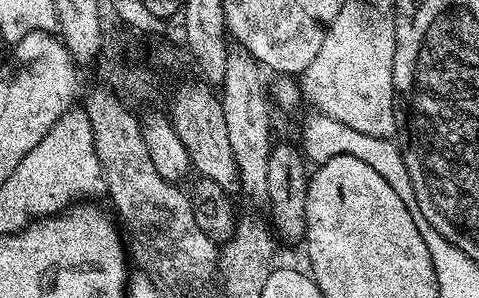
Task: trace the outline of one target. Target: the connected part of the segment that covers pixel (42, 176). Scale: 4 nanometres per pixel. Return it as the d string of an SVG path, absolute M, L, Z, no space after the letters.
M71 107L51 126L48 134L24 154L18 172L18 192L30 192L30 204L34 208L54 208L58 213L63 208L81 201L83 198L94 198L106 187L106 177L102 175L102 163L96 152L92 138L92 122L81 107Z

